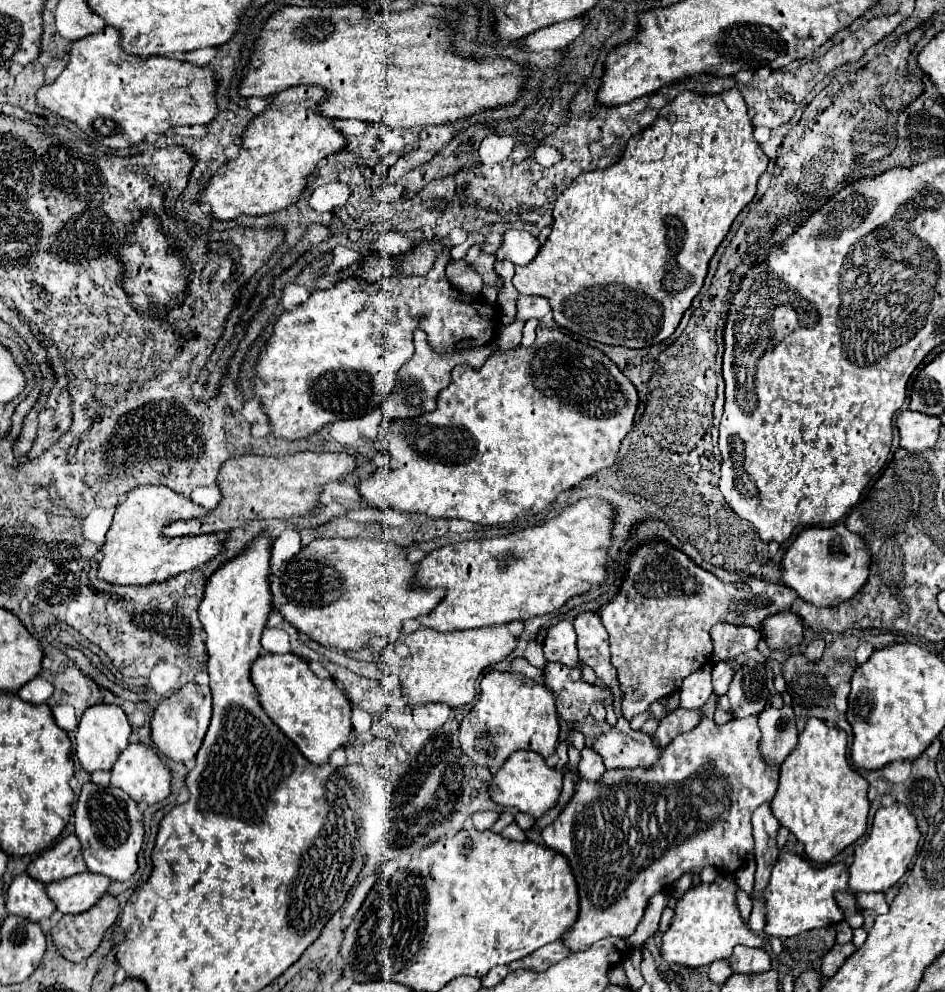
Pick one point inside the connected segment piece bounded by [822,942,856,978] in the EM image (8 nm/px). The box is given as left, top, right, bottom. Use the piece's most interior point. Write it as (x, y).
(837, 956)

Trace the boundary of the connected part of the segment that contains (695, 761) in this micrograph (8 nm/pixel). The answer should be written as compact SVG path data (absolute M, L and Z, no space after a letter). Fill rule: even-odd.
M712 694L710 700L702 706L704 718L700 720L700 724L694 730L680 734L672 744L668 744L664 748L664 762L656 762L652 768L634 768L634 770L612 770L612 772L604 772L602 780L598 780L598 782L580 780L576 784L576 794L570 800L570 804L564 808L564 812L556 818L554 824L550 824L550 826L544 828L542 838L544 838L546 846L552 848L554 852L564 854L564 858L568 860L568 864L572 864L572 874L576 876L576 884L578 884L578 892L580 892L580 918L576 918L576 924L572 924L572 928L568 932L564 932L564 936L562 936L564 944L568 944L568 948L572 952L586 950L596 940L602 940L602 938L608 938L608 936L616 936L616 938L628 938L628 936L632 936L636 932L638 922L644 916L644 908L646 908L648 898L654 896L656 892L668 890L672 886L672 882L678 880L682 874L694 874L694 884L698 882L698 876L700 876L700 872L702 872L704 866L714 866L714 868L720 868L720 872L734 874L742 866L744 858L754 852L754 836L752 836L750 816L752 816L752 812L760 804L770 802L772 796L776 794L776 788L778 788L778 770L772 768L772 764L768 764L764 760L764 756L760 756L760 728L758 728L756 718L754 716L734 718L728 724L718 726L712 720L712 714L716 710L716 700L718 700L718 696ZM720 730L728 730L728 752L724 750L722 756L720 756Z

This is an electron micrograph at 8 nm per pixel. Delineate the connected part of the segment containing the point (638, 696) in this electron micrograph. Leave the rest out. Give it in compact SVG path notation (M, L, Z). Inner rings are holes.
M652 542L652 544L640 546L640 548L630 556L628 576L626 576L626 580L624 580L620 592L614 596L614 600L612 600L610 604L606 604L606 606L600 610L600 620L602 620L604 628L606 628L606 632L610 634L612 666L614 666L616 672L618 672L620 688L622 688L622 692L624 692L624 696L622 696L622 716L624 716L626 720L632 720L634 716L646 712L648 706L650 706L654 700L678 692L680 686L682 686L682 680L684 680L688 674L692 674L692 672L696 672L698 668L702 668L702 666L710 660L710 658L708 658L708 656L712 654L710 628L712 628L716 622L730 622L730 624L736 624L736 626L752 626L752 628L758 628L768 616L772 616L772 614L776 614L776 612L784 612L794 600L796 600L796 592L794 592L794 590L790 592L784 584L768 584L768 582L764 582L764 580L746 580L746 582L736 582L736 584L724 584L724 582L720 582L714 574L710 574L710 572L698 568L684 552L680 552L680 550L672 548L672 546L668 546L666 542Z

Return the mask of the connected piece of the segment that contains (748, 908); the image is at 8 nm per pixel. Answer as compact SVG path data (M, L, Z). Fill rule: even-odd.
M738 890L738 894L736 894L736 898L738 898L740 916L742 916L744 924L748 924L748 918L750 918L750 912L752 912L752 900L748 898L748 894L744 894L744 892L740 892L740 890Z

